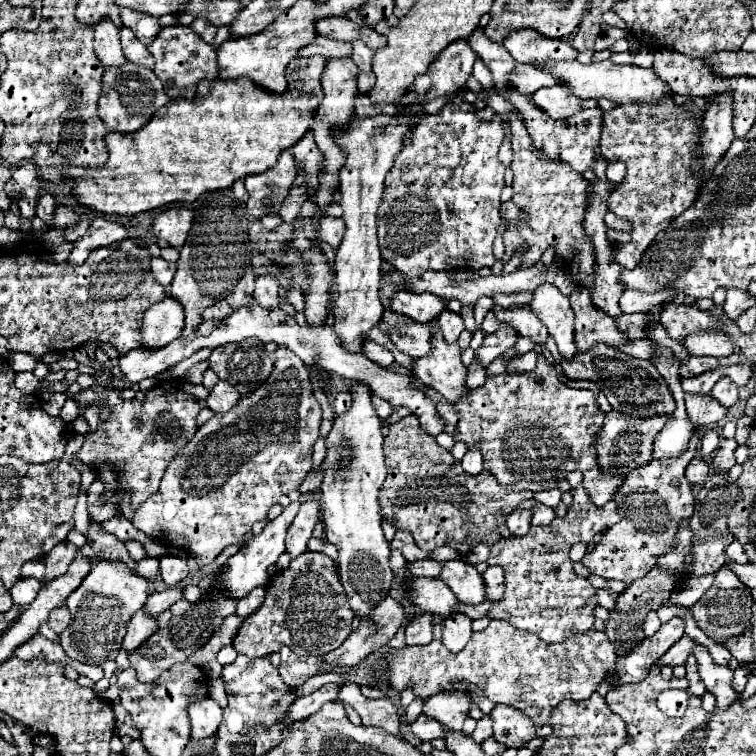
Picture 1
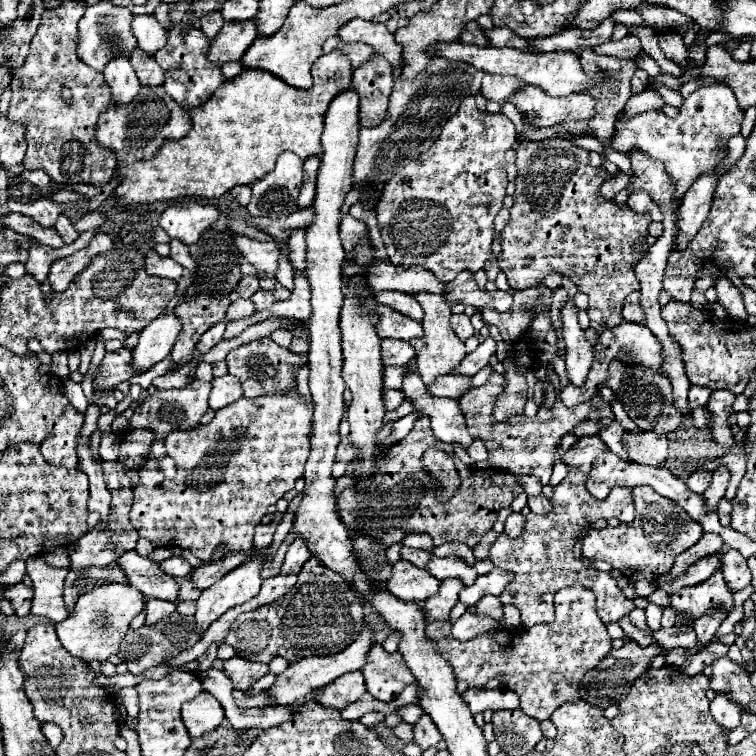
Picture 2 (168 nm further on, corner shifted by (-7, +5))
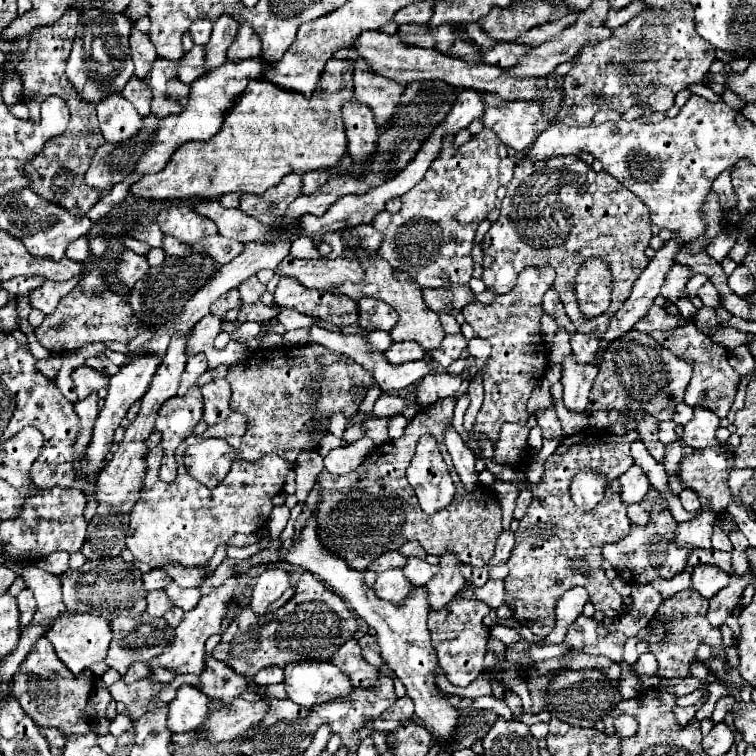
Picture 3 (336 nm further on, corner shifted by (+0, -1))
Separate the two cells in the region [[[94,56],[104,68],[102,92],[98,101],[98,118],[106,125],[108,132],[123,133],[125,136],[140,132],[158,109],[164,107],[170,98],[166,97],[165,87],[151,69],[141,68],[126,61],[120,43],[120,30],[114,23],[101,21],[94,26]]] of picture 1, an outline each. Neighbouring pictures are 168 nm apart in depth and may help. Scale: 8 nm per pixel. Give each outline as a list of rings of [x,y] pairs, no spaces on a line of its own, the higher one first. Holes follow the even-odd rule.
[[[101,21],[94,26],[94,56],[104,70],[110,68],[124,68],[126,58],[124,57],[120,43],[120,30],[117,30],[114,23]]]
[[[126,61],[124,68],[104,70],[102,92],[98,101],[98,118],[106,125],[108,132],[123,133],[125,136],[140,132],[158,109],[164,107],[170,98],[166,97],[165,87],[151,69],[141,68]]]

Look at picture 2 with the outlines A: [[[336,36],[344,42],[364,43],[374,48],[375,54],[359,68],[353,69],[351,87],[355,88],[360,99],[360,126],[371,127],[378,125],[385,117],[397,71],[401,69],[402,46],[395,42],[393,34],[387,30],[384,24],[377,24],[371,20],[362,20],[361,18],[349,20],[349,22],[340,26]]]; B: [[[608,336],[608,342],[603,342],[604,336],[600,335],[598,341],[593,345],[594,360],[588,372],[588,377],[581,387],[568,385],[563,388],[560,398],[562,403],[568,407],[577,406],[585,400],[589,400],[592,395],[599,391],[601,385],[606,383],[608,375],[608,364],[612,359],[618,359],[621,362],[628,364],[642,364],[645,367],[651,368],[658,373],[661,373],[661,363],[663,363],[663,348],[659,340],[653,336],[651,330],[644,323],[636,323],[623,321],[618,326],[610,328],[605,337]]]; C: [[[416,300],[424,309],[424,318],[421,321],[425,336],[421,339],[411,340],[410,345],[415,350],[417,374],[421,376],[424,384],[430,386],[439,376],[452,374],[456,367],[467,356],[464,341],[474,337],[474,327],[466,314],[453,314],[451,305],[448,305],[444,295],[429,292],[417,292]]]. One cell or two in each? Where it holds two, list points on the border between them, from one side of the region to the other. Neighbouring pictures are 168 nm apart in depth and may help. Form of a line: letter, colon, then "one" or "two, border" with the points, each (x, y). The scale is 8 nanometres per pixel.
A: two, border (375, 52), (377, 51), (396, 71)
B: one
C: two, border (452, 313), (449, 320), (451, 329), (463, 342)

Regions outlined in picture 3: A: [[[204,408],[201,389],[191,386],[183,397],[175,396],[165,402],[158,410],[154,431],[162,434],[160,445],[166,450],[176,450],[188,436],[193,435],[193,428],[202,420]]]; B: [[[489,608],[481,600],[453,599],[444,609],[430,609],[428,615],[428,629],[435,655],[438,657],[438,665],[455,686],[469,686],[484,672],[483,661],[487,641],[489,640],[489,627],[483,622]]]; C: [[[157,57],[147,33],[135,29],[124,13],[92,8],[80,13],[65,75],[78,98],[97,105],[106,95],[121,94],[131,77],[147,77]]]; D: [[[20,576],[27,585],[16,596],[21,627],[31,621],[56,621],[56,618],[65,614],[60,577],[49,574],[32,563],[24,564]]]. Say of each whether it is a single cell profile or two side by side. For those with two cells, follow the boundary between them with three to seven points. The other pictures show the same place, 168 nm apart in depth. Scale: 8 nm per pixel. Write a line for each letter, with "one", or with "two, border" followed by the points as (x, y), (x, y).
A: one
B: one
C: two, border (132, 26), (128, 38), (128, 46), (133, 63), (134, 76)
D: two, border (26, 586), (36, 601), (36, 609), (32, 620)

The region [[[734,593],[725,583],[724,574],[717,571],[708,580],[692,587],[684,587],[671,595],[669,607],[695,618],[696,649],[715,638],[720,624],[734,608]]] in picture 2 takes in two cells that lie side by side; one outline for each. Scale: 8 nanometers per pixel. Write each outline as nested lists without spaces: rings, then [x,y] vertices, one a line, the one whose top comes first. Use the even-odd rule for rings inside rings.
[[[717,571],[701,584],[684,587],[673,593],[669,607],[678,610],[679,613],[689,613],[695,619],[718,607],[729,613],[734,608],[734,593],[725,583],[724,574]]]
[[[718,607],[705,613],[705,616],[695,619],[693,629],[698,639],[695,646],[696,649],[709,644],[708,642],[716,637],[716,631],[720,628],[720,624],[722,624],[726,617],[727,611],[722,607]]]

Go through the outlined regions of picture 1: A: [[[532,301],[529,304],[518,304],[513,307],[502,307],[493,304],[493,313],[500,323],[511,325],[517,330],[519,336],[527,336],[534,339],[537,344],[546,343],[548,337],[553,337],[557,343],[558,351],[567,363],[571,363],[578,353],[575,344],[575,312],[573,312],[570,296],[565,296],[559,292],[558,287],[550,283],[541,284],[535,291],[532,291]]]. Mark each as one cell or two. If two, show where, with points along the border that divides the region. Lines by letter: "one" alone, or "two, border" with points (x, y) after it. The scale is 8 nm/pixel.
A: two, border (529, 304), (532, 313), (547, 329), (550, 336)

